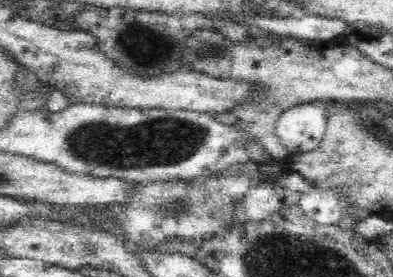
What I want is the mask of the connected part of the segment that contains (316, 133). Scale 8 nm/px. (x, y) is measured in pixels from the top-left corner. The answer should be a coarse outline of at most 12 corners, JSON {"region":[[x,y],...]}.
{"region":[[327,103],[286,109],[276,135],[290,156],[311,153],[327,130]]}

